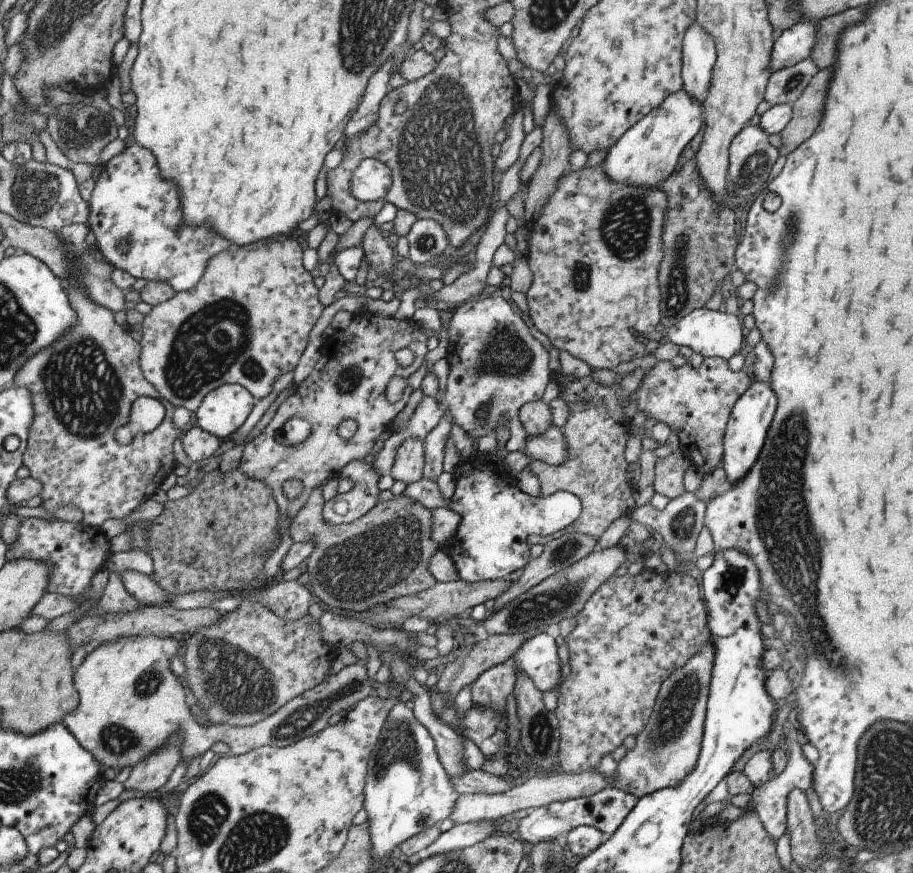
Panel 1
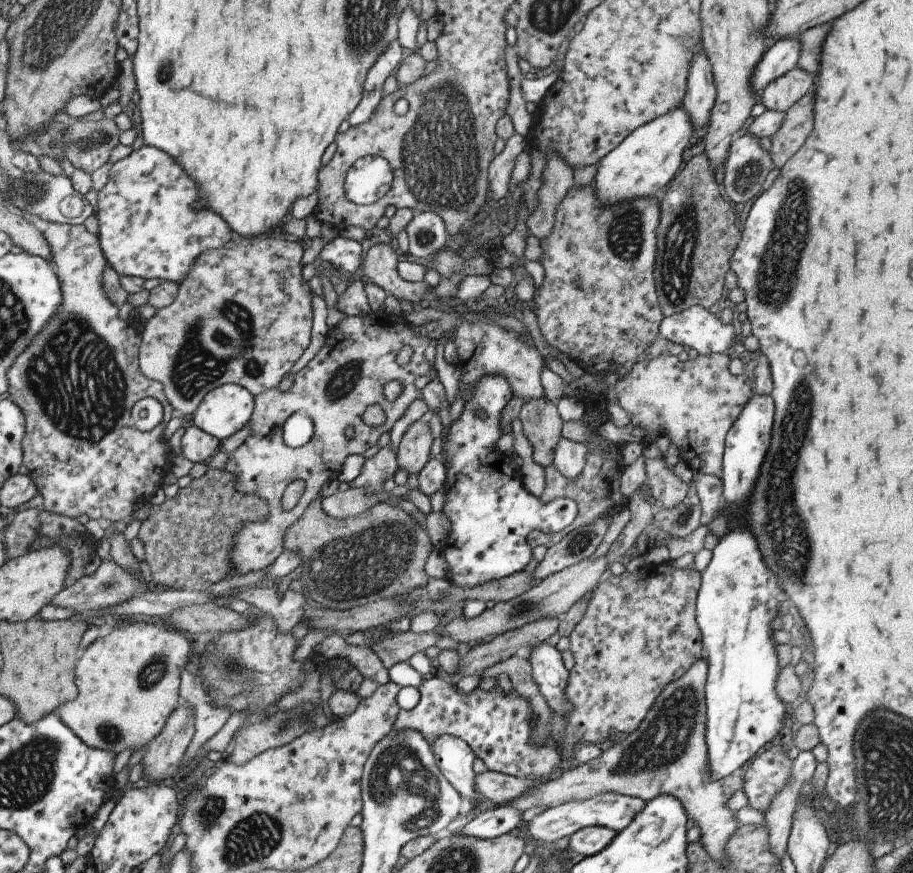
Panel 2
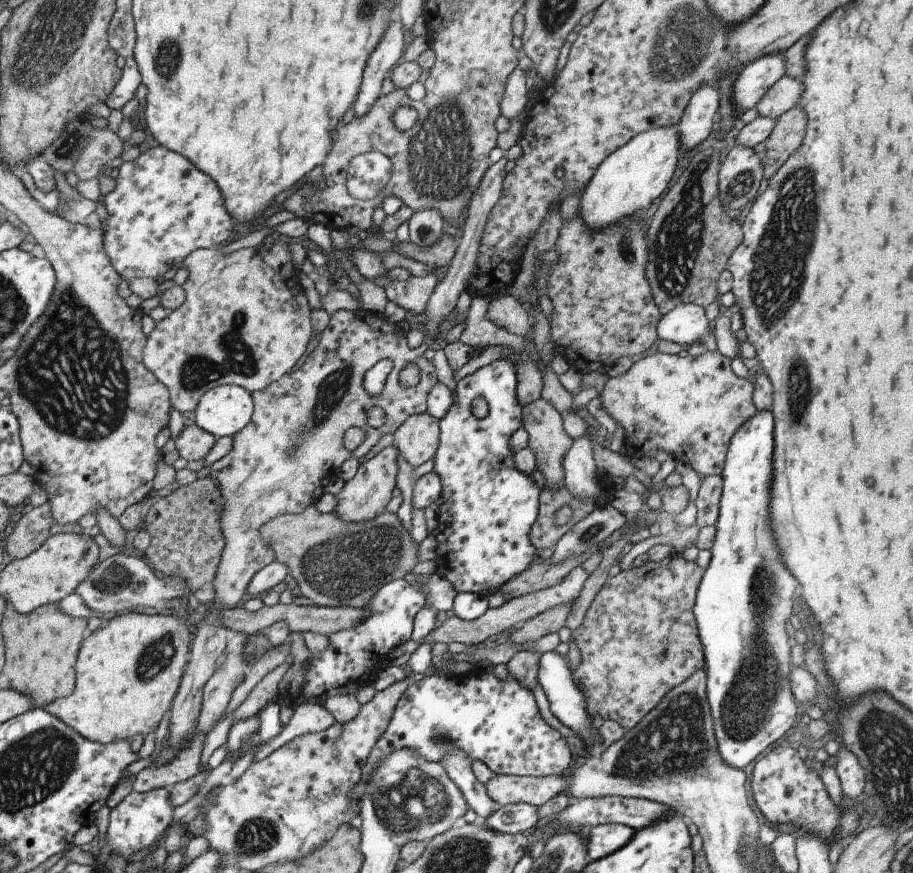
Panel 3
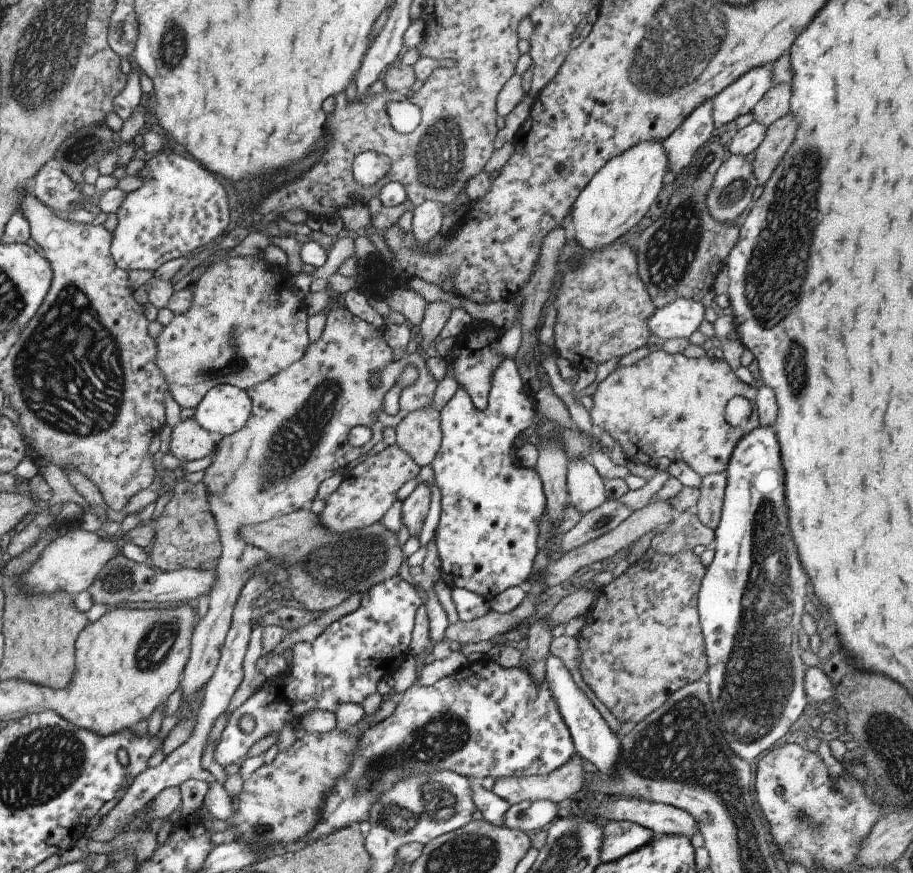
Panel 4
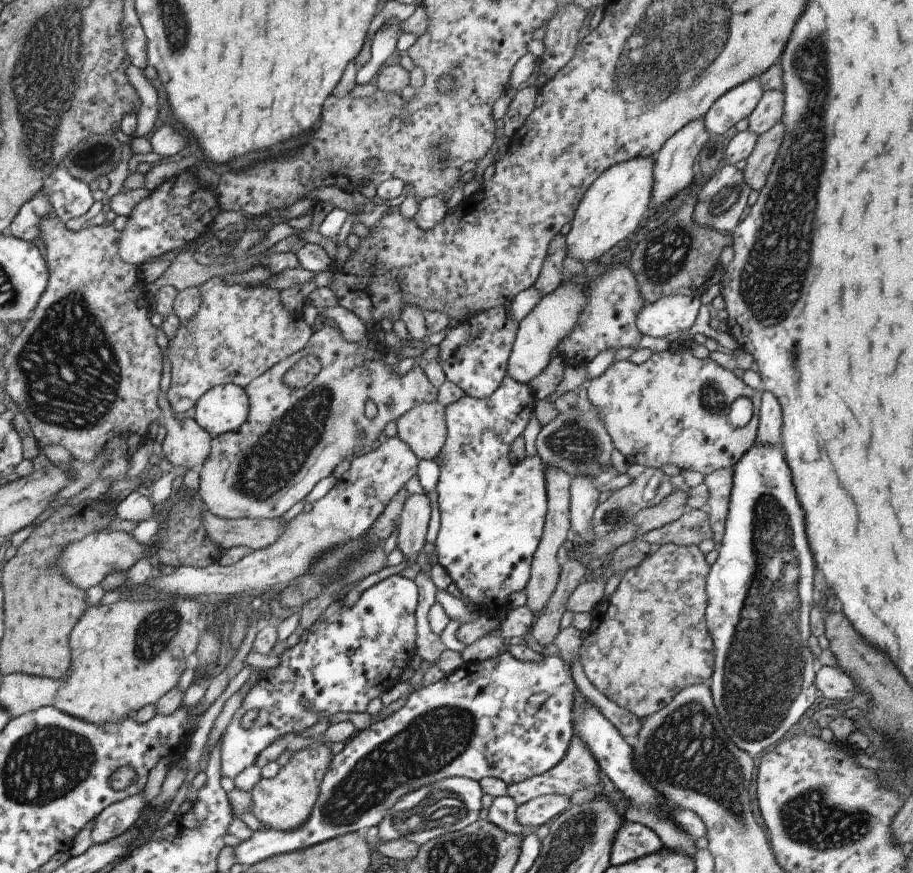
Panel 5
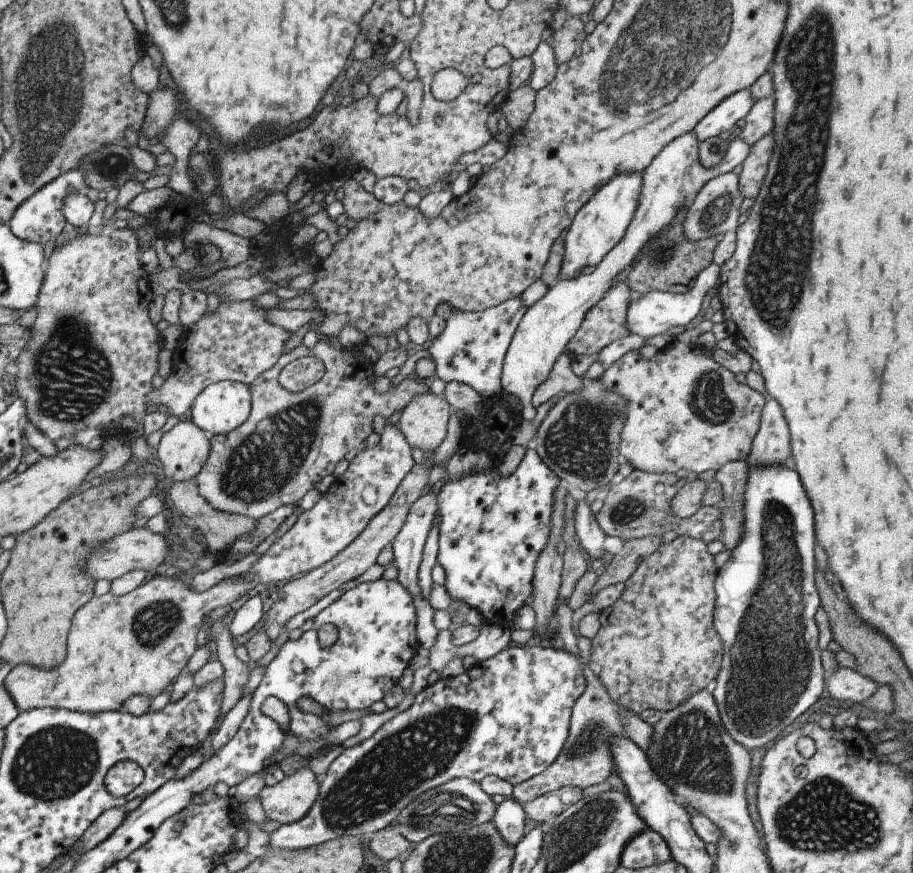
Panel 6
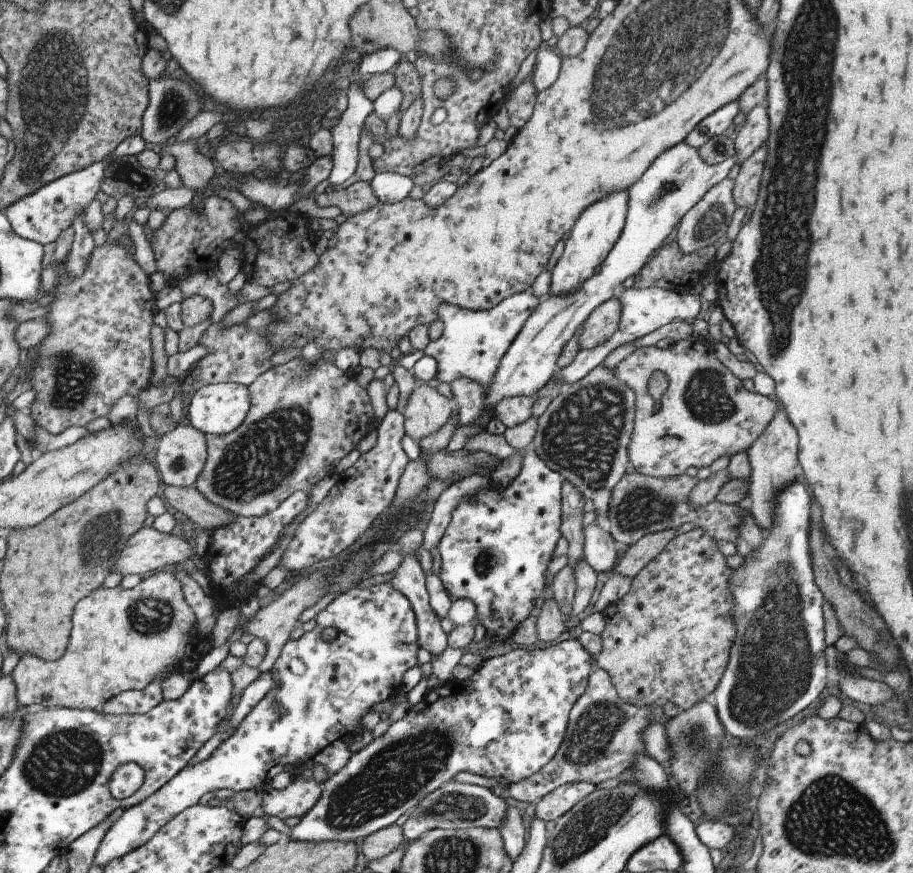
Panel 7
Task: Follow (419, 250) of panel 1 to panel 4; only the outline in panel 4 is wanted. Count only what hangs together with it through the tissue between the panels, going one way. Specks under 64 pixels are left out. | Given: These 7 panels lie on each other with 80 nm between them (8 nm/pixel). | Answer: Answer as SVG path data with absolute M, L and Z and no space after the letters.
M424 200L412 210L411 232L419 241L425 242L432 239L441 228L441 218L445 209L439 202Z

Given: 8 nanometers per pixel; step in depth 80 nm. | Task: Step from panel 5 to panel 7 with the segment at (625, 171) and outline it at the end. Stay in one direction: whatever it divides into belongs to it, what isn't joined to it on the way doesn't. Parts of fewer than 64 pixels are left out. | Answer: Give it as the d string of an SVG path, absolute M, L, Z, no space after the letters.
M628 189L614 191L581 212L571 227L564 242L561 256L550 270L550 285L547 296L566 295L576 291L599 266L620 235L628 207Z

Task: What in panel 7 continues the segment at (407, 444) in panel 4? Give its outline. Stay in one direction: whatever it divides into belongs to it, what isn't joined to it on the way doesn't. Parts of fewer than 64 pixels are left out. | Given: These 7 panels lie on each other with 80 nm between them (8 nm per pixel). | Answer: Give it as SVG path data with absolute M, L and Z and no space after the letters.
M421 382L411 392L402 410L405 438L417 442L420 438L440 429L449 417L451 402L439 394L433 383Z

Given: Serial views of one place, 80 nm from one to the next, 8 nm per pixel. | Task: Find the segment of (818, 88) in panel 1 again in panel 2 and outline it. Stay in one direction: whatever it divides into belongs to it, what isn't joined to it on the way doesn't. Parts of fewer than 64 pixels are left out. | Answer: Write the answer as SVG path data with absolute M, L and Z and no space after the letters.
M811 88L785 112L785 118L783 118L779 130L770 137L771 148L768 152L771 162L773 162L773 169L781 169L789 156L793 156L799 150L801 142L809 134L811 124L813 124L813 118L811 118L813 102L815 102L815 94Z

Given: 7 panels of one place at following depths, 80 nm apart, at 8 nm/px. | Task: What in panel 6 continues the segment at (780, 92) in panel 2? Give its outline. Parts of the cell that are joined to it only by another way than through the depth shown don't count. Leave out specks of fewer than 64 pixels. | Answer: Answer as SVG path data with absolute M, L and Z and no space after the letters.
M775 96L756 100L743 117L745 124L741 127L738 137L749 148L772 132L773 99Z

